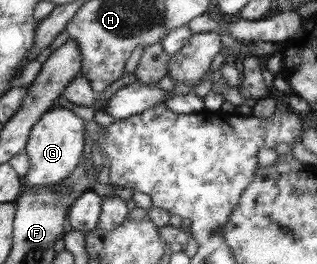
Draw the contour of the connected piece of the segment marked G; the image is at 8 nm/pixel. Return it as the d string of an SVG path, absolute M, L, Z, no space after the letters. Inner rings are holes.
M54 106L50 111L46 111L42 119L32 128L27 145L26 152L31 161L31 168L24 178L26 187L51 188L64 178L70 177L84 155L86 133L87 127L84 119L80 119L74 111L62 106Z

